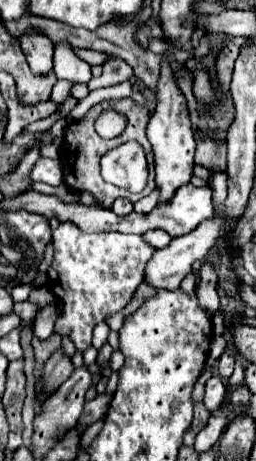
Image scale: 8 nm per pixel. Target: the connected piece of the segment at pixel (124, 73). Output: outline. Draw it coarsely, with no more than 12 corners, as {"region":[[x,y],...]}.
{"region":[[117,57],[103,63],[103,73],[89,81],[91,89],[127,81],[133,67]]}

